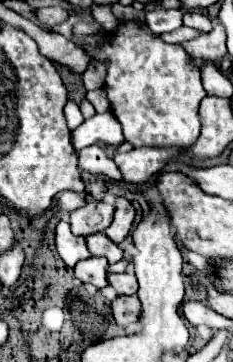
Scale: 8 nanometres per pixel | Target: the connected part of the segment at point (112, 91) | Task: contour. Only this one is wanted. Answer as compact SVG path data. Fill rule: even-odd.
M80 21L74 25L72 41L84 51L84 45L100 47L98 53L88 53L90 63L106 63L104 89L128 143L134 147L188 147L198 139L202 127L198 107L206 91L200 81L200 69L182 45L164 43L142 21L120 21L114 31L106 31L96 21Z

